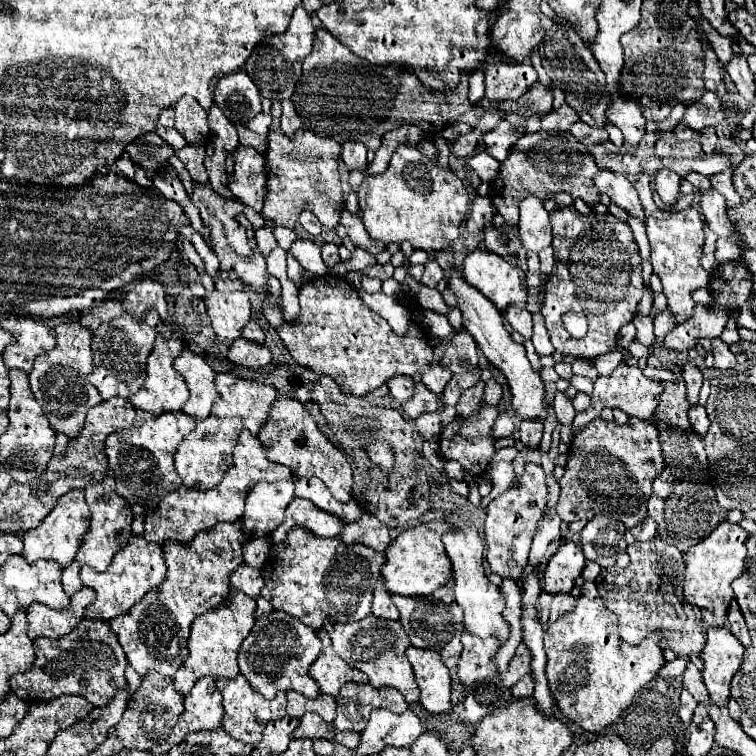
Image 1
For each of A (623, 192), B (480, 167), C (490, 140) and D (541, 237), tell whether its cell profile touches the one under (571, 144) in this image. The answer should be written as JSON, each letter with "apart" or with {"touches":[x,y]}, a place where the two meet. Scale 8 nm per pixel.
{"A":{"touches":[593,181]},"B":{"touches":[497,173]},"C":{"touches":[512,147]},"D":{"touches":[521,200]}}

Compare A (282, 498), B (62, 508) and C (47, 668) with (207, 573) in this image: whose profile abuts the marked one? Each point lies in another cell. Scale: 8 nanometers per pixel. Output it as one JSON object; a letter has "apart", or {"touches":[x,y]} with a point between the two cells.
{"A":{"touches":[242,530]},"B":"apart","C":{"touches":[118,641]}}

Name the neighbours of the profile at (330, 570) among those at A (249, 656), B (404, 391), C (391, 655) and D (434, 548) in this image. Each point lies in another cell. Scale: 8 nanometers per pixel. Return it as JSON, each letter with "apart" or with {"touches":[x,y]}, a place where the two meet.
{"A":{"touches":[303,622]},"B":"apart","C":{"touches":[345,623]},"D":{"touches":[382,564]}}

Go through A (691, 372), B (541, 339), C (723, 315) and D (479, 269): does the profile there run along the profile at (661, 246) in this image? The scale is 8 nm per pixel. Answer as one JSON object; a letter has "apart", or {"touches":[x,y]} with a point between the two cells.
{"A":"apart","B":"apart","C":{"touches":[689,316]},"D":"apart"}

